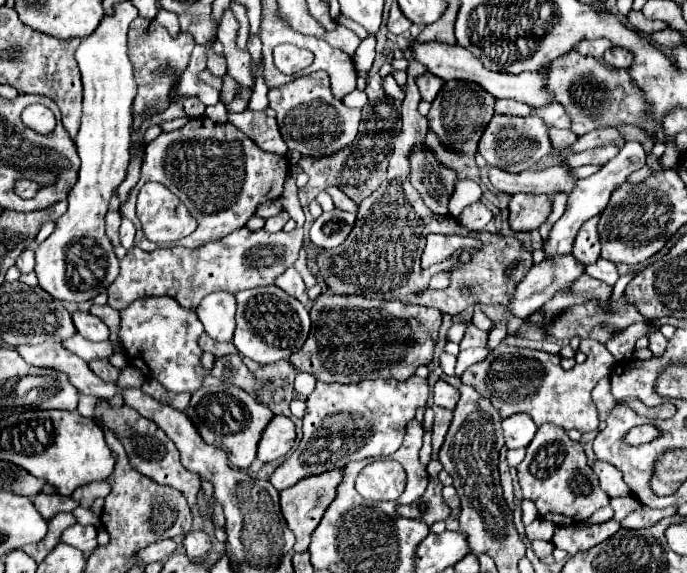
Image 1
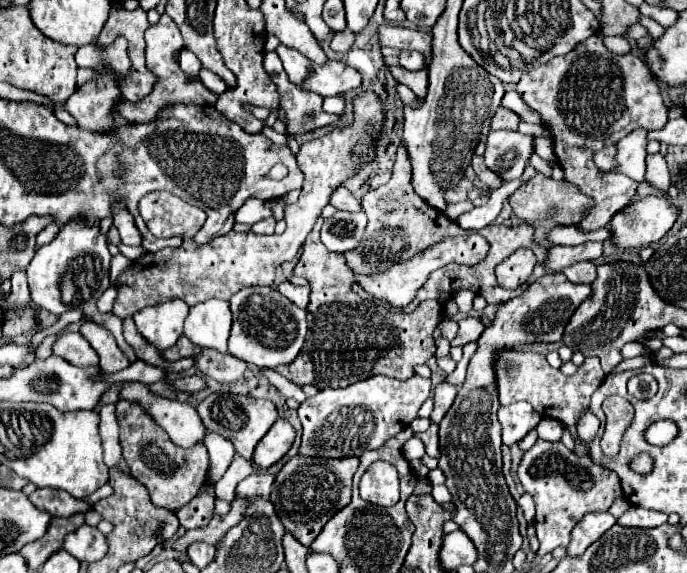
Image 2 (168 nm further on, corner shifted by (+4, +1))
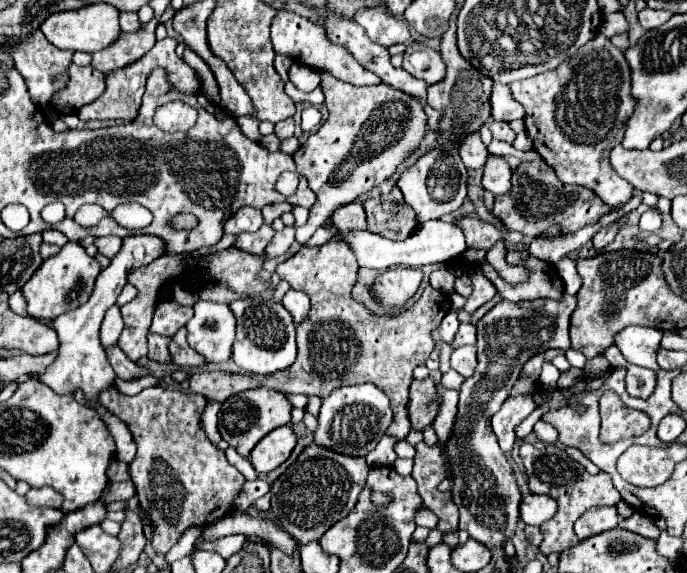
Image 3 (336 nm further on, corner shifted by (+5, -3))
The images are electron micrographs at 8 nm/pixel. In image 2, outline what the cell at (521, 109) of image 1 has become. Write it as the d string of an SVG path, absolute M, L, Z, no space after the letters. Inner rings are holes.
M499 106L493 120L491 120L491 130L505 130L505 128L507 130L517 130L519 122L521 120L519 120L519 116L515 116L515 112Z

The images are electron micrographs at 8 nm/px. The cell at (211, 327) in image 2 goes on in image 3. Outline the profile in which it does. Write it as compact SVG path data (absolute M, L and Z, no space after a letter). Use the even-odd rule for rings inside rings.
M204 302L194 304L194 316L186 324L188 344L206 362L226 362L232 356L236 336L236 318L228 304Z

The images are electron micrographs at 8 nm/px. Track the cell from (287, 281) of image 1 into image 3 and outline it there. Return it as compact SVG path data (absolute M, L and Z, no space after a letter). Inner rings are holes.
M288 290L284 300L282 300L282 306L286 310L290 310L292 318L294 318L294 324L300 324L302 320L306 320L308 316L308 310L310 310L310 300L304 292L298 292L298 290Z

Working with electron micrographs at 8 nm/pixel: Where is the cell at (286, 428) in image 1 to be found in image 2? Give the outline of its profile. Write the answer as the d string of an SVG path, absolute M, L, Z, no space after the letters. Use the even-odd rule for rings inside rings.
M279 418L275 422L275 428L271 428L271 432L267 432L267 436L255 448L253 462L259 468L273 466L275 462L279 462L287 454L287 450L291 448L293 440L295 440L293 426L285 418Z

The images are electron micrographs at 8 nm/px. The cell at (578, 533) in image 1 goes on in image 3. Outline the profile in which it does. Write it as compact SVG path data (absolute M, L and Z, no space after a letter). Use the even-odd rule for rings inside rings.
M614 506L610 508L590 508L586 510L574 524L574 532L578 534L580 540L586 540L594 534L612 530L618 526L618 512Z

